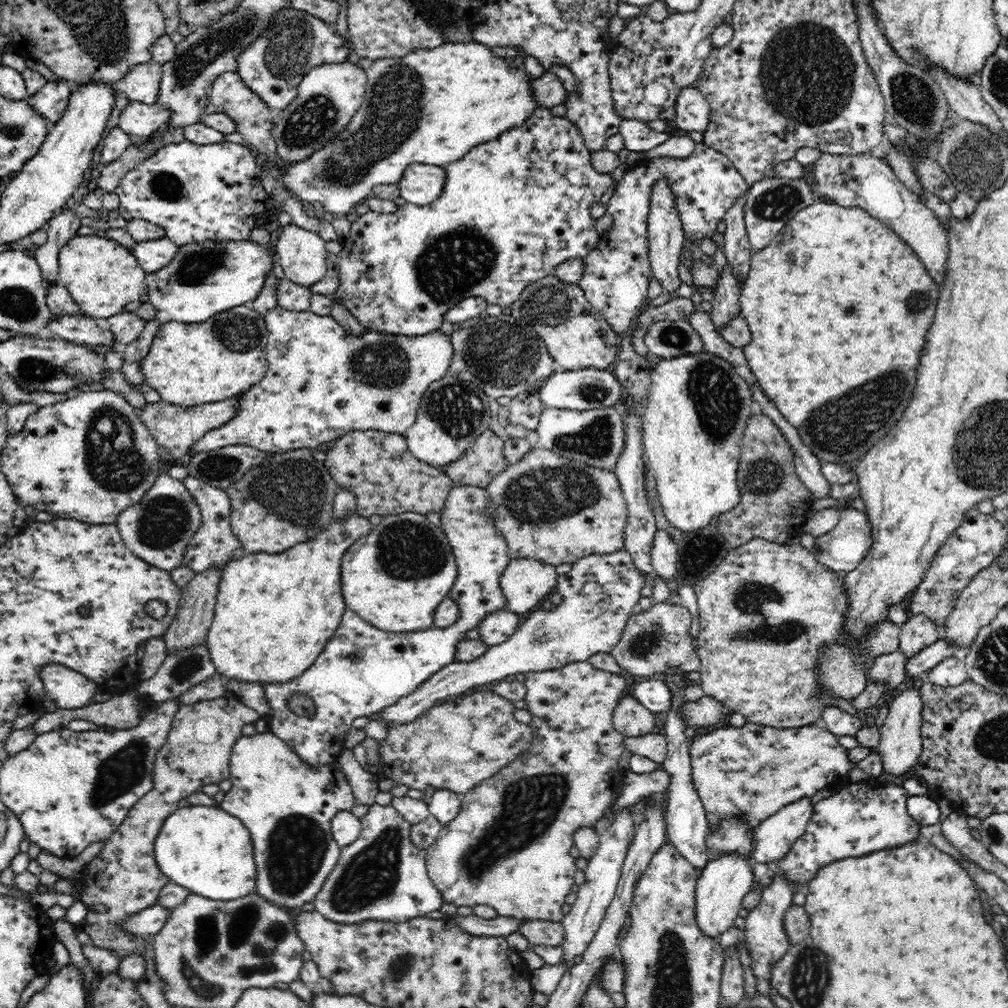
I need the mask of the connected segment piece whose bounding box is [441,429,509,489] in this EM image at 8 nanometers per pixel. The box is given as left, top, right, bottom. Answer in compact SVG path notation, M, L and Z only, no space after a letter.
M488 429L472 442L457 461L441 469L455 486L485 489L490 480L509 465L502 456L502 450L502 438Z

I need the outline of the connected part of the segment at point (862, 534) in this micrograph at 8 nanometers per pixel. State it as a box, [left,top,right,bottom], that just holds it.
[815,506,872,574]

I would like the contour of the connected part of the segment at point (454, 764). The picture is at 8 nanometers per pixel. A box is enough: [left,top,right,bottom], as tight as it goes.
[376,690,534,796]

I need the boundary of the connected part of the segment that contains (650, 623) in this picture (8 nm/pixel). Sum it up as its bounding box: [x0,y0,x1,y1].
[610,602,700,679]

